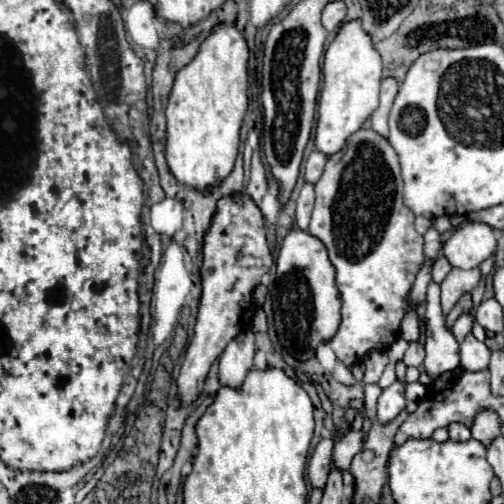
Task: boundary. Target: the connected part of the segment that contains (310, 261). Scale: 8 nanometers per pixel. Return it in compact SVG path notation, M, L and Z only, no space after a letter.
M291 230L283 240L277 258L273 316L283 350L297 362L313 358L317 346L329 342L333 334L337 334L341 322L341 298L335 286L335 270L323 242L309 232Z

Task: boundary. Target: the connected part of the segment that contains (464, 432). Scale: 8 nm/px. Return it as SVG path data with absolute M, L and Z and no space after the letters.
M451 422L451 424L447 426L447 430L449 430L449 438L455 440L455 442L459 442L459 440L469 440L469 438L471 438L471 430L469 430L465 424L461 424L461 422Z

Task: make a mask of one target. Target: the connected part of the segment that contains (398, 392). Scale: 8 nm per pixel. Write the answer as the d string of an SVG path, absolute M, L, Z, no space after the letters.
M401 382L391 384L383 390L377 402L377 420L379 424L389 424L399 412L405 410L405 386Z

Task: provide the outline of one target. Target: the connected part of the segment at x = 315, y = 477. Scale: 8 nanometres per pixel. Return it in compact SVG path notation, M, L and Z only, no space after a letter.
M323 438L311 460L309 460L309 466L307 466L307 476L313 484L313 488L325 488L325 482L327 482L327 476L329 476L329 470L331 470L331 454L333 454L333 446L335 446L335 440L333 438Z

